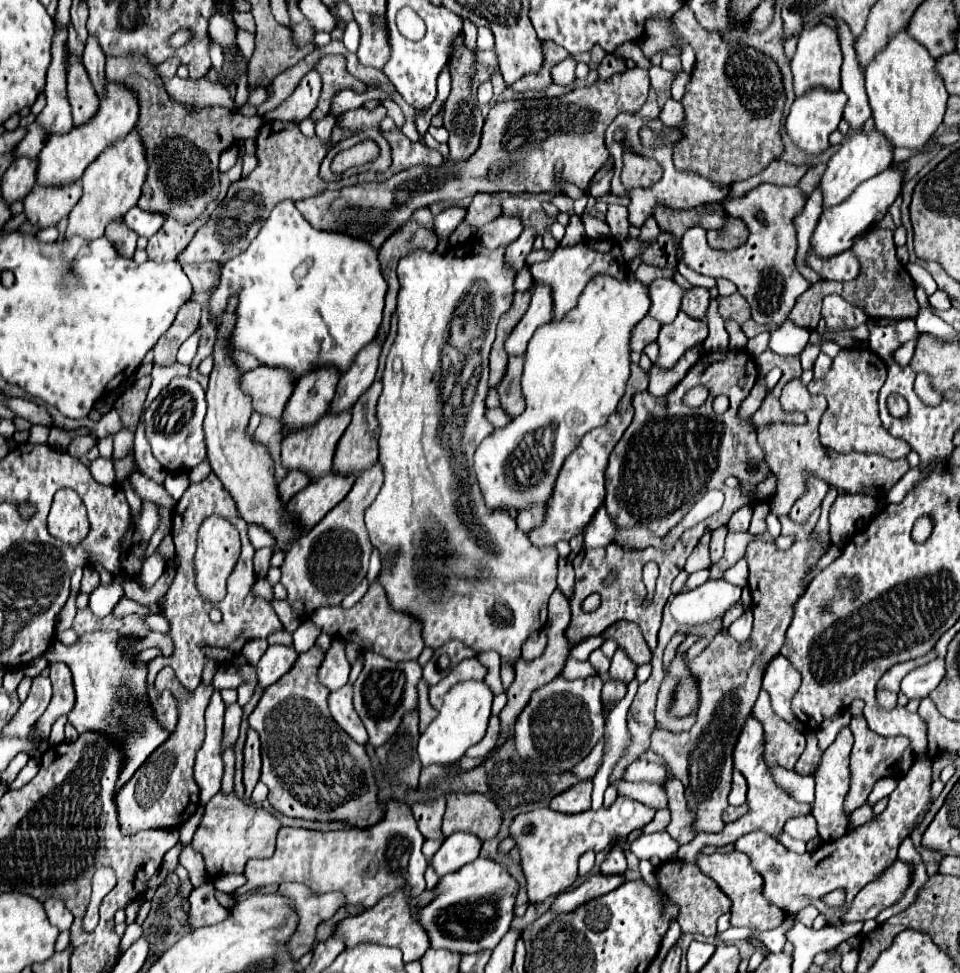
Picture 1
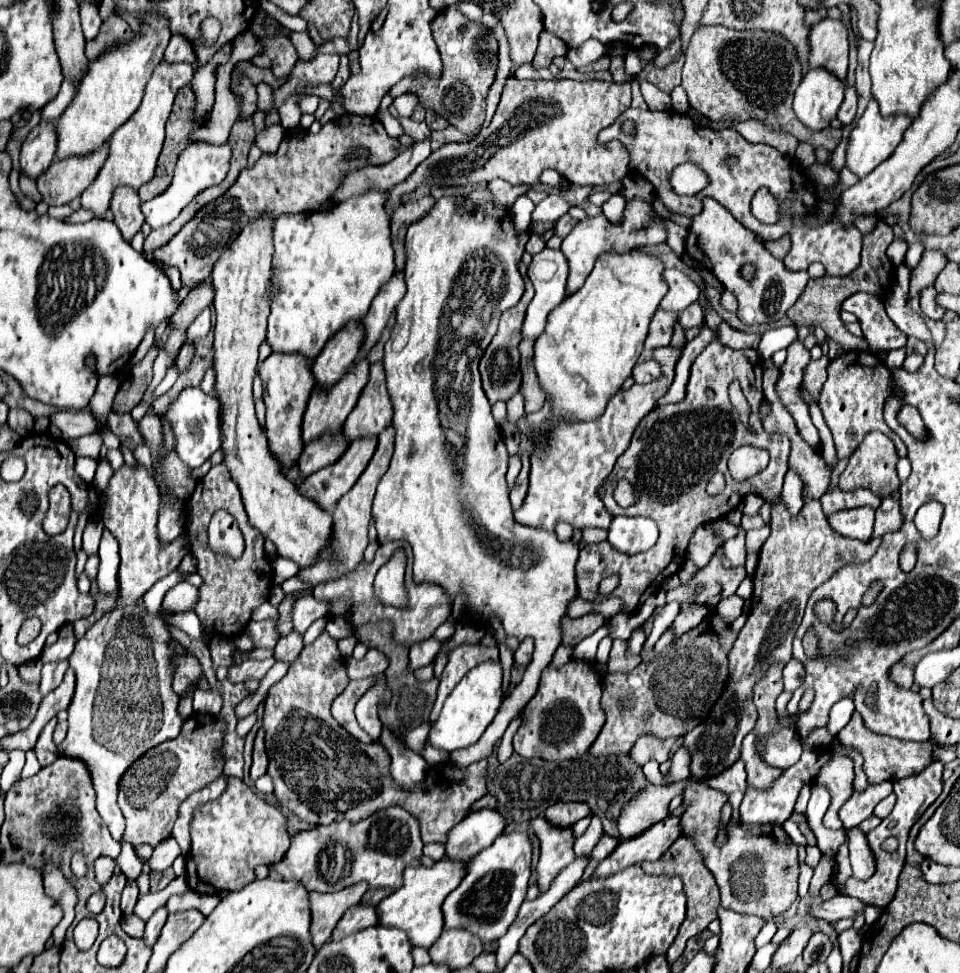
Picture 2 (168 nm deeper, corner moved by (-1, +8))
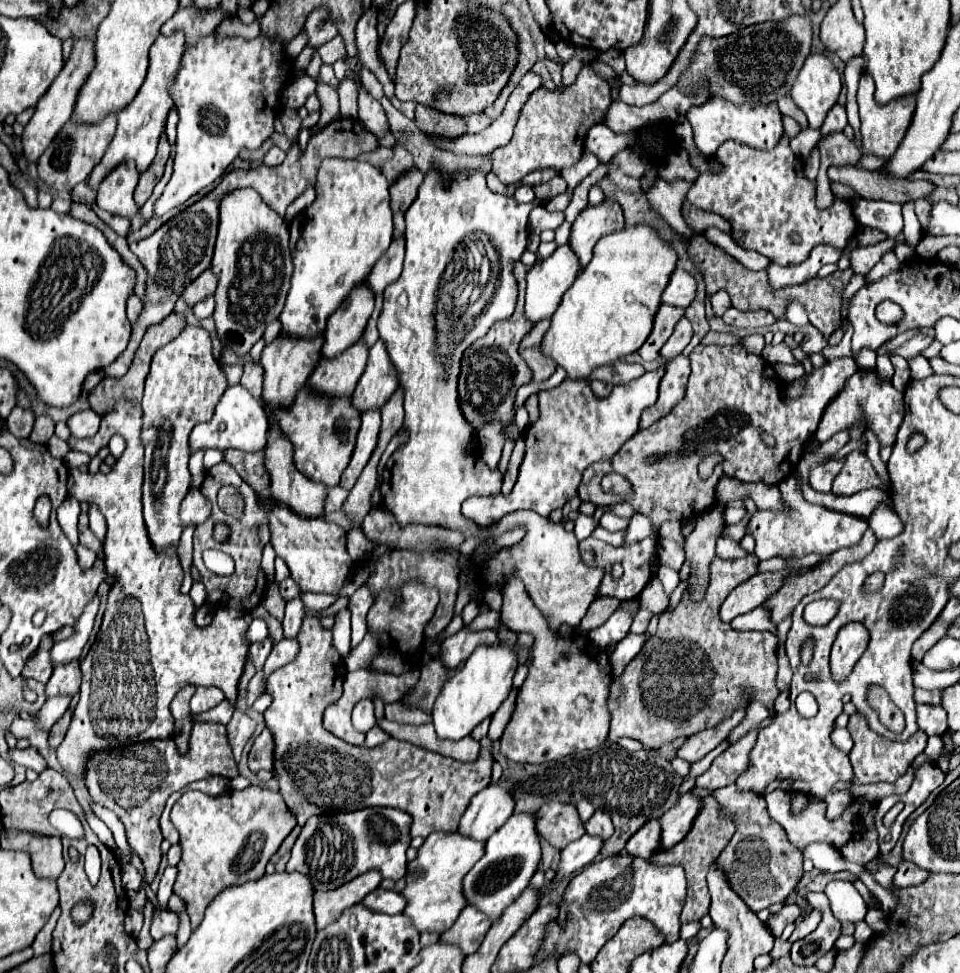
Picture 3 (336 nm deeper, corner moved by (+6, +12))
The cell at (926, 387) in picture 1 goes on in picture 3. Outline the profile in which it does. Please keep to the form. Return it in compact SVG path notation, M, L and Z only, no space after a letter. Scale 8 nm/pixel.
M891 356L893 360L893 366L895 366L895 376L893 376L893 386L903 392L907 388L907 382L909 382L909 364L905 358L901 356Z

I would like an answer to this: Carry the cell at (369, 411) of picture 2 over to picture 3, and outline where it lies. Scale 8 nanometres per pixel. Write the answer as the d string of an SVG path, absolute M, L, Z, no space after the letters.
M377 340L373 348L369 350L367 368L351 396L353 406L359 412L381 408L391 398L391 394L397 390L397 386L399 386L399 376L395 372L395 366L391 364L387 356L385 344Z

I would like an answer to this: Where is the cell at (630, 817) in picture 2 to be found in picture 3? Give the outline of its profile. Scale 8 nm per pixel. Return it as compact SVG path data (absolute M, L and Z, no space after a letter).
M651 820L647 822L629 842L627 842L627 852L631 856L639 856L639 858L651 858L653 854L657 854L661 848L659 848L659 834L661 834L661 828L659 828L659 822Z

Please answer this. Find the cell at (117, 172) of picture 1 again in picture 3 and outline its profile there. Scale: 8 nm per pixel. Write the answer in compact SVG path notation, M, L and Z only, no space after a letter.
M174 33L165 38L160 34L155 40L155 44L151 46L149 52L149 72L147 78L143 82L143 86L139 88L137 96L133 98L131 104L127 104L121 112L119 112L119 124L117 124L117 132L107 148L107 154L101 158L101 162L95 166L95 170L89 176L89 186L93 190L99 188L99 182L107 176L107 172L111 172L117 164L125 162L125 160L135 160L139 172L145 172L149 168L149 164L155 158L157 152L157 144L161 134L165 132L165 124L167 124L167 116L173 108L173 100L167 92L167 82L175 76L179 62L181 62L181 54L183 54L183 44L185 44L185 36L183 33Z

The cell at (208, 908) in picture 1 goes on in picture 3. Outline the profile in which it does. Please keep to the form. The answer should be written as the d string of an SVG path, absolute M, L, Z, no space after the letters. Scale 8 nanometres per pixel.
M155 912L153 918L151 918L151 936L153 940L159 940L167 934L177 934L177 926L179 926L179 920L173 912Z

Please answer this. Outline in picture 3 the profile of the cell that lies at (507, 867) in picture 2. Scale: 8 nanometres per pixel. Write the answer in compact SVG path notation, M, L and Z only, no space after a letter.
M513 814L503 828L499 828L489 840L483 858L463 880L463 892L467 902L485 912L491 920L497 920L501 912L517 900L517 896L529 886L537 864L541 860L541 846L535 828L533 814Z

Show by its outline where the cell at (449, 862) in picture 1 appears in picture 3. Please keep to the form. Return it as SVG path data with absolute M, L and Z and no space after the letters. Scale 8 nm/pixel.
M501 778L473 796L467 812L461 818L459 834L485 842L509 820L513 808L515 802L511 800L511 784Z

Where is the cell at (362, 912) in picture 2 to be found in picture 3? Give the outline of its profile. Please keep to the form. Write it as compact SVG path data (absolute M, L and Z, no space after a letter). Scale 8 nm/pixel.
M377 888L369 896L365 896L363 904L375 912L385 912L385 914L401 914L403 908L407 906L407 900L403 900L401 892L395 890L383 890Z

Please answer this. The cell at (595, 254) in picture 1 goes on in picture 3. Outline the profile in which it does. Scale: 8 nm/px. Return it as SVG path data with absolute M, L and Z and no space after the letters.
M613 196L605 198L599 206L587 206L571 228L571 248L579 256L579 262L587 266L593 258L591 254L597 240L623 226L623 210Z

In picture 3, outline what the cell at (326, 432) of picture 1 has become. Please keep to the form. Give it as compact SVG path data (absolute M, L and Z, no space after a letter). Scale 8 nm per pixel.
M359 340L335 358L321 358L309 376L311 388L327 396L353 394L357 380L365 370L367 356L369 348L363 344L363 340Z

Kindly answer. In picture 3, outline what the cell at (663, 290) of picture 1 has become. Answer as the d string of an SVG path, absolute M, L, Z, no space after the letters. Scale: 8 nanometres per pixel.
M677 268L669 280L669 286L663 292L663 304L687 308L695 300L697 280L683 268Z

